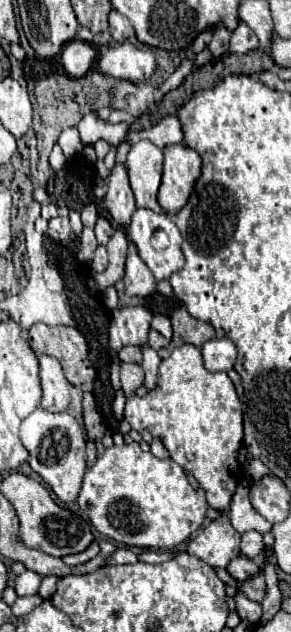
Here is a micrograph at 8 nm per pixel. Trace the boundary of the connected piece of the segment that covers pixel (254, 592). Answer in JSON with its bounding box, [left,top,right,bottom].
[217,568,265,602]

